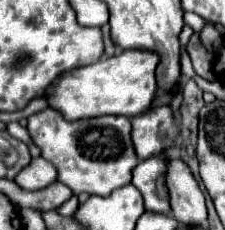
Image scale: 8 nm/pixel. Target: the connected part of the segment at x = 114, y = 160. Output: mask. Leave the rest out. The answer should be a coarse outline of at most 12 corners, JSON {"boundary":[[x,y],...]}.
{"boundary":[[127,116],[67,122],[27,130],[73,194],[109,196],[139,162]]}

